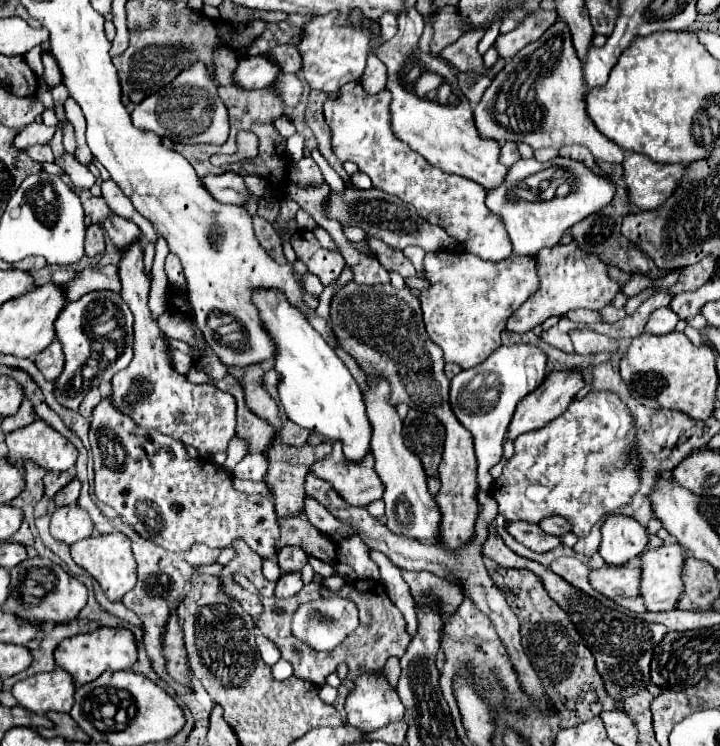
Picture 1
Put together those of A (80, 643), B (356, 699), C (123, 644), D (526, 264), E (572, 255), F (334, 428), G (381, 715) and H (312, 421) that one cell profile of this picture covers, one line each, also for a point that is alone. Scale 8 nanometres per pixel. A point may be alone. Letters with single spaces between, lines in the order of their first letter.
A C
B G
D
E
F H

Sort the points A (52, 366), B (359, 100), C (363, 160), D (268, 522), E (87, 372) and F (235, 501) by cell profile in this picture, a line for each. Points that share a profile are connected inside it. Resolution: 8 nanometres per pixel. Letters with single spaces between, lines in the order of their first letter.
A
B C
D F
E

